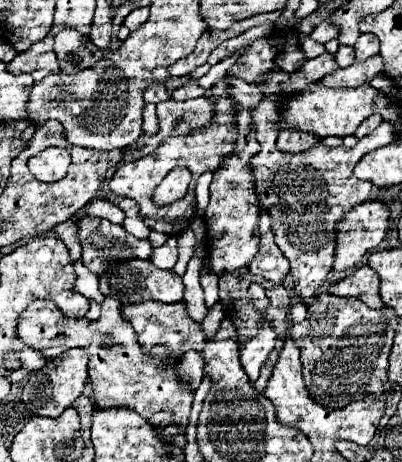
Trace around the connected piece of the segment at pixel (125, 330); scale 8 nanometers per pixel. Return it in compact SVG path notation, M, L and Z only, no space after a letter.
M104 299L102 317L94 323L86 319L66 319L62 313L56 313L56 309L58 307L54 303L50 305L50 301L34 301L22 313L22 319L18 323L18 339L38 351L48 347L86 349L90 357L88 375L98 407L128 407L144 419L150 419L150 415L158 411L170 411L176 415L176 425L180 427L180 431L186 431L194 393L178 381L174 363L168 365L168 369L162 369L164 357L168 355L166 347L156 345L152 347L150 355L142 353L136 341L136 331L130 327L130 323L126 323L126 319L122 319L120 303L116 299Z

